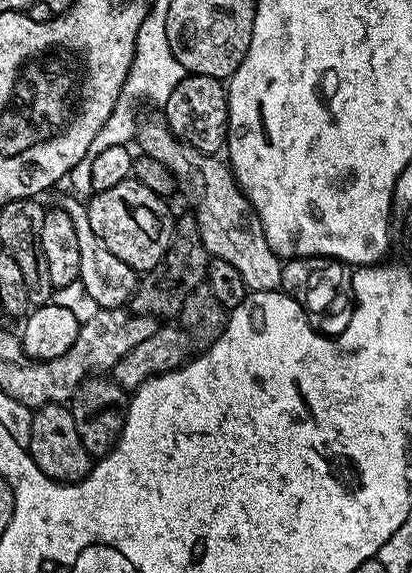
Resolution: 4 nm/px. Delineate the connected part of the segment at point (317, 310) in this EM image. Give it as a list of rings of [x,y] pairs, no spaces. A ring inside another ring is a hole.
[[[325,255],[288,258],[283,265],[282,281],[282,291],[297,300],[316,332],[334,337],[347,328],[355,312],[356,280],[352,268],[343,260],[329,259]]]

